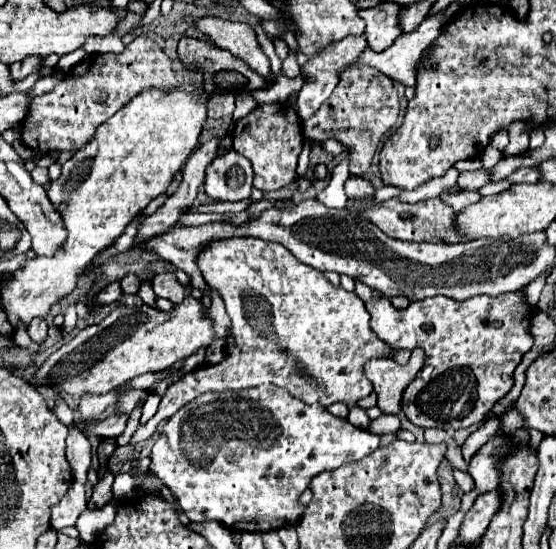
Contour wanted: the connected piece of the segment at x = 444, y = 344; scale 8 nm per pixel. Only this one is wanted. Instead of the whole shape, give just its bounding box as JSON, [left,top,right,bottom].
[355,283,533,433]

